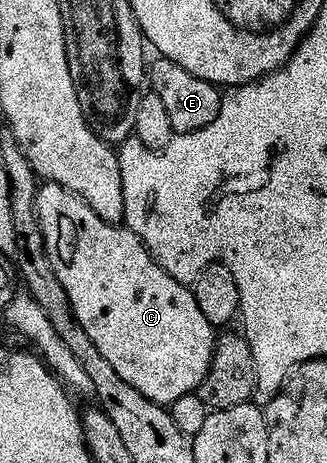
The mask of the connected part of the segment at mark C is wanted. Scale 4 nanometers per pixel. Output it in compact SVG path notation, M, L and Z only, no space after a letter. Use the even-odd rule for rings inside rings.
M45 184L38 189L37 214L41 217L41 230L45 235L45 246L51 251L53 267L63 284L63 288L67 288L67 296L75 308L75 316L79 316L79 324L83 324L83 328L87 328L87 336L91 336L91 344L95 344L95 348L99 348L99 352L103 352L103 357L110 362L111 368L115 368L115 372L119 372L119 376L123 376L123 380L127 380L127 384L131 384L131 388L143 392L143 396L147 396L147 400L157 402L160 406L166 408L172 407L173 402L183 396L198 393L213 364L219 334L211 324L211 320L207 320L207 316L203 314L203 308L199 308L196 293L186 283L172 278L154 260L153 255L150 254L147 247L141 242L141 237L134 230L128 229L121 224L103 220L95 213L93 207L83 201L79 195L73 194L61 186Z

